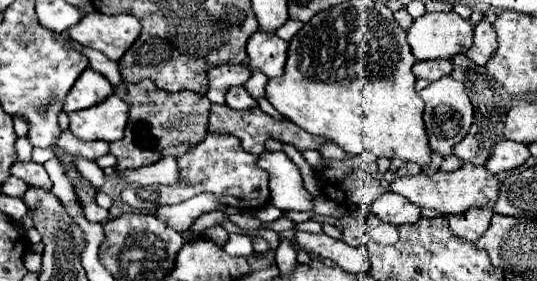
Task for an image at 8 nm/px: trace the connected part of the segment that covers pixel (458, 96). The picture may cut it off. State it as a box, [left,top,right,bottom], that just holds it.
[420,75,474,155]

